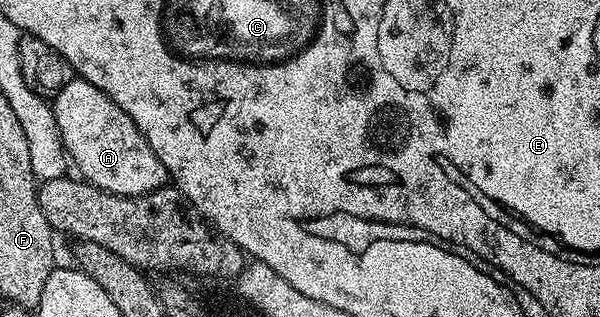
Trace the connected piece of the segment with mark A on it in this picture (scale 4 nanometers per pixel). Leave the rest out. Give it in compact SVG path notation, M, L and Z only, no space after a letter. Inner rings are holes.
M81 79L69 81L52 99L52 108L56 127L60 127L62 147L67 158L79 169L81 180L88 181L98 189L115 193L121 197L144 197L146 194L163 188L167 184L168 174L164 163L156 159L152 147L140 135L140 131L132 123L132 119L100 87Z

